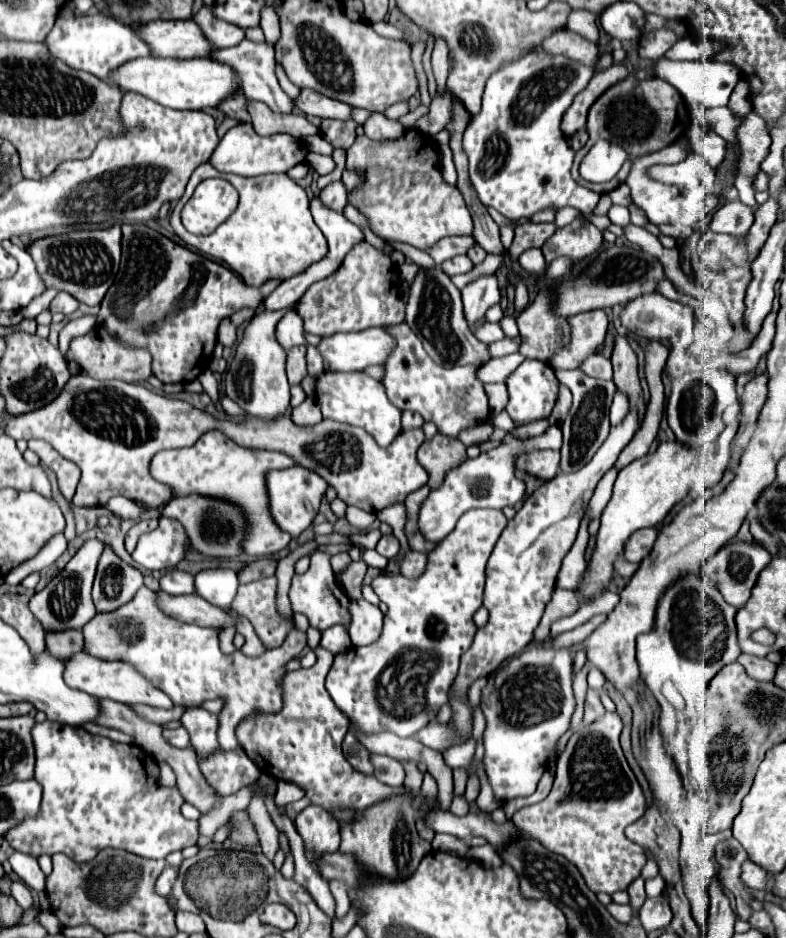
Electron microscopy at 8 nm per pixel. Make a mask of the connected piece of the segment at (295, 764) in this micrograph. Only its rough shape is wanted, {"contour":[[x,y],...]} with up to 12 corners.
{"contour":[[334,654],[286,672],[278,714],[236,728],[242,750],[324,810],[402,788],[354,772],[350,720],[324,680]]}

